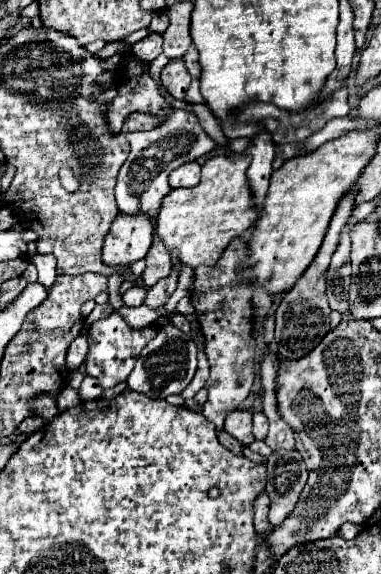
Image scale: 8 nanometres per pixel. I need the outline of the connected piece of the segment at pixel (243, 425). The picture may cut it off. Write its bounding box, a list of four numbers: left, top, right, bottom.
[223,409,255,445]

